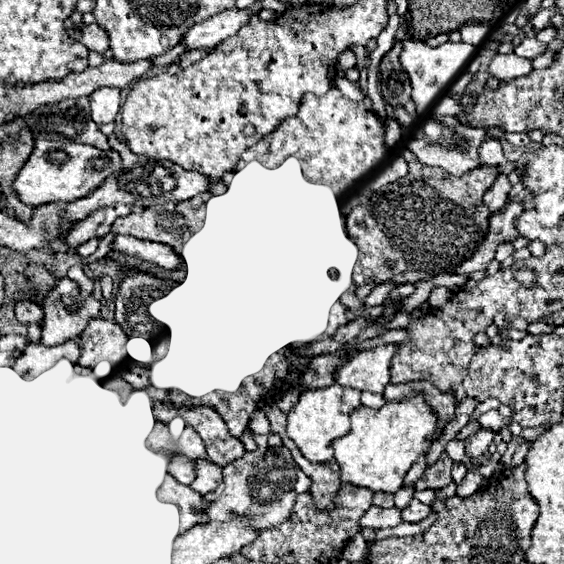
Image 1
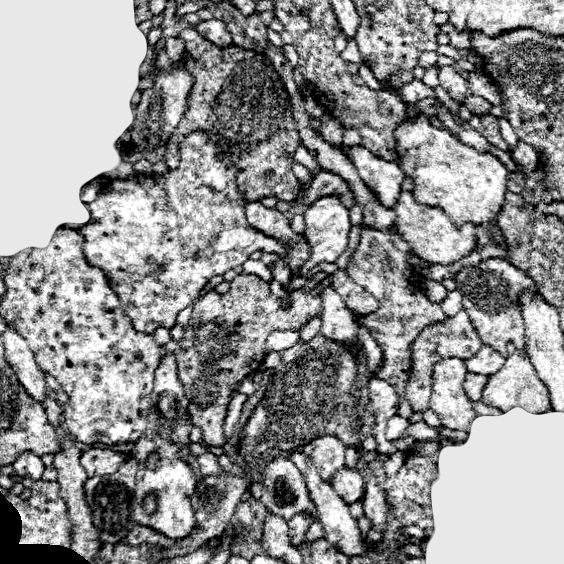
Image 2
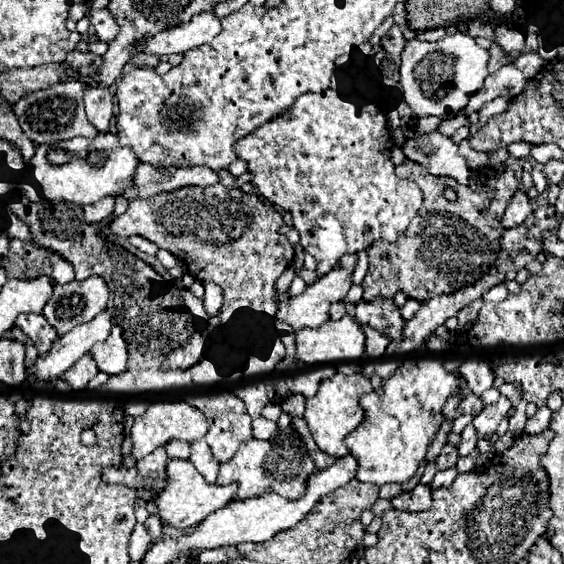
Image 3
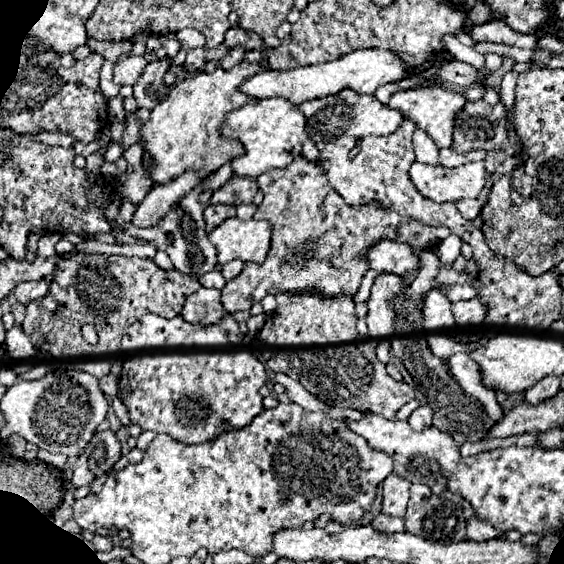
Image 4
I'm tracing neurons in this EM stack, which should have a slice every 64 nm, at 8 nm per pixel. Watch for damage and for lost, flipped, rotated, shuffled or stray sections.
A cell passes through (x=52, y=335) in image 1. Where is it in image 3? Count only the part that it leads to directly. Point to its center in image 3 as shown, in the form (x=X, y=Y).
(x=70, y=304)

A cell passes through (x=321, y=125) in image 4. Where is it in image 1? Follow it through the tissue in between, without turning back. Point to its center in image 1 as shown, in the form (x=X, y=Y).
(x=263, y=485)

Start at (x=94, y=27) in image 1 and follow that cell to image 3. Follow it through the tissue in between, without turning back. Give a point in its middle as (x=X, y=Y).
(x=105, y=28)

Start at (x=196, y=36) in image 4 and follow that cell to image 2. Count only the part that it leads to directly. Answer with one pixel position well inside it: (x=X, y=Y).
(x=508, y=134)

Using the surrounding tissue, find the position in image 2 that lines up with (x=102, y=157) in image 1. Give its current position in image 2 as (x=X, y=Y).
(x=150, y=463)

